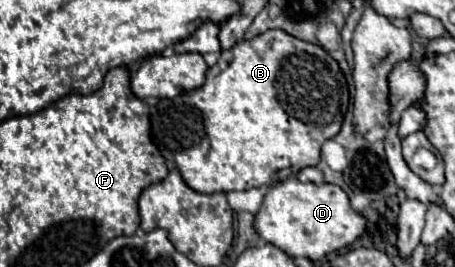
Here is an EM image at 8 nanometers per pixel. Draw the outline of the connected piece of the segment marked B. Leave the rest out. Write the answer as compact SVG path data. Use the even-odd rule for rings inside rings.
M269 29L249 41L239 41L235 43L231 49L223 51L219 61L209 67L207 71L207 81L193 89L193 91L183 91L181 95L177 95L177 99L161 99L159 105L155 103L155 107L151 109L151 139L155 143L155 147L159 149L159 153L165 157L165 161L171 161L179 171L181 177L185 179L185 183L189 187L193 187L199 193L227 193L227 191L245 191L245 189L253 189L253 187L263 187L263 185L271 185L273 177L277 171L281 169L287 170L287 177L293 175L303 169L303 167L311 167L319 163L319 151L325 139L333 139L339 129L341 129L341 121L343 115L347 111L349 105L349 91L347 91L347 81L337 65L337 61L319 45L301 41L281 29Z

